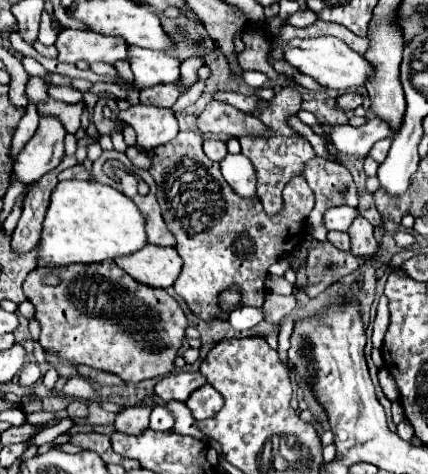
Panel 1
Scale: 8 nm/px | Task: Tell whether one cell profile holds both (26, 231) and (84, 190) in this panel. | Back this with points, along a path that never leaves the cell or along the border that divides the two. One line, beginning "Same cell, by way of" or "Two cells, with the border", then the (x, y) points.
Two cells, with the border (36, 246), (40, 242), (41, 228), (45, 219), (45, 212), (47, 212), (49, 207), (52, 191), (58, 186), (59, 181)

